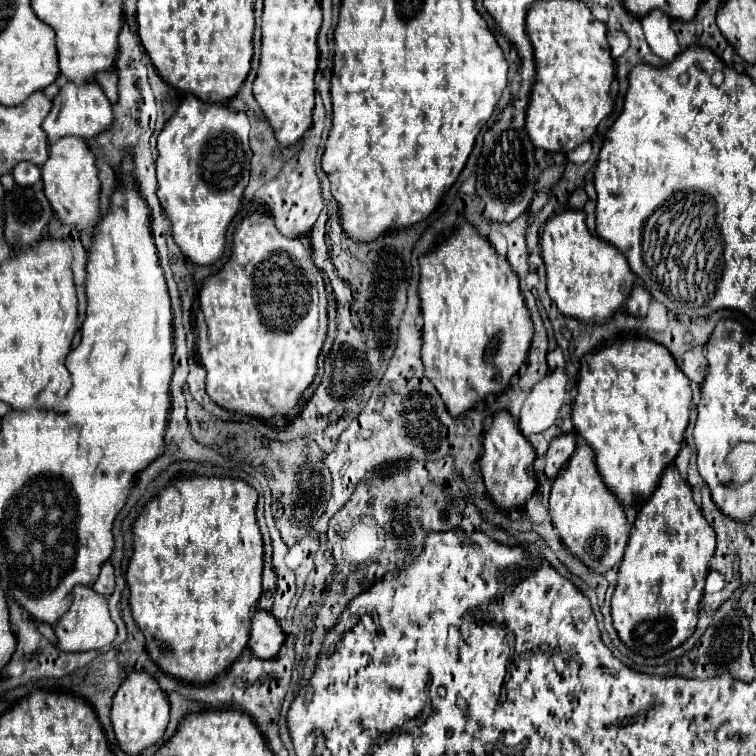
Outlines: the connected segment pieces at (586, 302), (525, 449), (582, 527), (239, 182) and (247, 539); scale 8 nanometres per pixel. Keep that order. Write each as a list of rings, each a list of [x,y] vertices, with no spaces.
[[[567,208],[551,216],[541,232],[541,256],[547,268],[547,294],[557,304],[561,314],[581,318],[585,322],[605,322],[627,300],[635,274],[631,272],[625,256],[589,232],[585,212]]]
[[[505,410],[493,416],[489,430],[483,434],[483,454],[481,454],[481,474],[487,488],[487,494],[493,502],[507,510],[507,508],[521,508],[529,496],[537,490],[537,478],[533,470],[535,450],[529,440],[519,432],[517,422]]]
[[[587,444],[575,448],[565,468],[561,468],[557,478],[553,480],[549,512],[563,544],[587,568],[605,574],[621,562],[625,546],[629,542],[631,524],[627,522],[621,502],[603,482],[595,464],[595,454]]]
[[[187,94],[177,112],[165,122],[157,138],[157,196],[171,220],[171,232],[183,254],[195,264],[213,264],[225,252],[225,230],[237,214],[243,198],[243,190],[249,182],[249,126],[251,120],[245,112],[231,110],[223,104],[205,104],[193,94]]]
[[[183,476],[171,480],[157,496],[153,496],[145,504],[143,512],[135,518],[133,556],[127,568],[127,586],[131,590],[129,606],[131,606],[133,620],[137,622],[139,630],[145,636],[149,656],[163,672],[171,674],[173,678],[179,678],[183,682],[193,682],[193,684],[207,684],[219,672],[223,672],[233,660],[237,660],[237,656],[241,656],[243,648],[249,642],[249,626],[251,626],[251,616],[255,612],[253,606],[261,596],[261,572],[263,572],[263,540],[255,520],[255,506],[257,506],[257,492],[253,486],[249,486],[243,480],[233,480],[225,476]]]

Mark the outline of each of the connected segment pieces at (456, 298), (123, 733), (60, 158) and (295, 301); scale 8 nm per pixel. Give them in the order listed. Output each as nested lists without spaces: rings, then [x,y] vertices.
[[[465,216],[457,220],[457,226],[447,242],[419,258],[419,266],[419,298],[425,320],[421,360],[425,366],[425,376],[429,376],[429,380],[435,384],[451,416],[459,416],[477,402],[483,402],[489,394],[501,394],[509,386],[511,378],[527,360],[533,322],[519,290],[519,276],[507,264],[507,260],[493,250],[489,240],[483,238],[471,222],[467,222]]]
[[[133,670],[119,690],[113,696],[113,708],[111,708],[111,722],[115,736],[119,740],[119,746],[123,752],[137,754],[147,746],[153,746],[157,740],[163,738],[167,722],[169,722],[169,700],[165,692],[161,692],[157,680],[147,674],[145,670],[137,672]]]
[[[65,136],[57,142],[49,144],[49,160],[41,166],[41,180],[45,186],[45,196],[57,214],[57,218],[65,224],[77,226],[77,230],[85,230],[87,236],[91,234],[93,226],[99,220],[99,178],[95,156],[89,150],[87,142],[77,136]]]
[[[255,212],[247,218],[243,218],[237,224],[235,234],[233,234],[231,258],[215,276],[209,276],[203,280],[203,286],[199,292],[199,308],[201,308],[201,316],[197,322],[197,358],[207,370],[207,394],[209,394],[209,398],[225,410],[233,410],[233,412],[249,414],[249,416],[257,416],[257,418],[271,418],[271,416],[287,414],[289,410],[293,410],[295,404],[299,402],[301,394],[313,382],[313,378],[317,374],[317,356],[319,356],[319,350],[325,342],[325,332],[327,332],[327,292],[325,292],[323,276],[317,270],[317,266],[313,264],[313,248],[309,244],[303,244],[301,238],[291,240],[291,238],[281,236],[275,228],[273,216],[269,216],[269,214]]]

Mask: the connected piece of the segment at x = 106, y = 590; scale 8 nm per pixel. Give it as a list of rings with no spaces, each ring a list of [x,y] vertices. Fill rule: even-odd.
[[[105,562],[101,564],[101,572],[99,572],[99,578],[97,582],[91,586],[95,592],[99,592],[101,596],[111,596],[113,588],[115,588],[115,576],[113,576],[113,566],[111,562]]]

